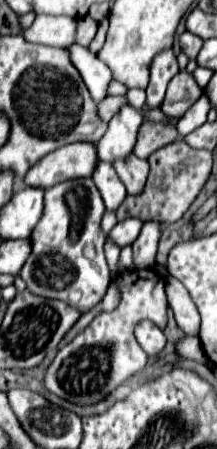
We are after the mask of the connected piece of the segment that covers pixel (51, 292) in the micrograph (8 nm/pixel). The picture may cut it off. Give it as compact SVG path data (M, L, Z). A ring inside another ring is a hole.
M76 178L60 182L46 190L44 196L44 216L32 230L32 254L26 260L26 264L20 270L20 278L28 284L28 290L36 296L62 300L68 306L76 308L80 314L86 314L92 310L106 294L110 284L110 270L104 258L104 242L106 234L100 230L100 220L104 216L106 208L102 202L102 196L96 188L96 184L90 178Z

